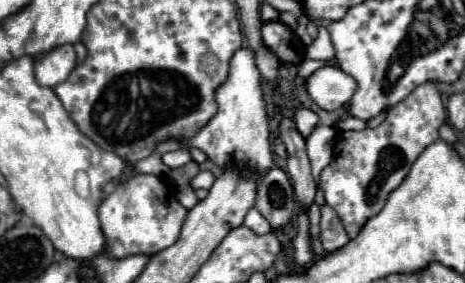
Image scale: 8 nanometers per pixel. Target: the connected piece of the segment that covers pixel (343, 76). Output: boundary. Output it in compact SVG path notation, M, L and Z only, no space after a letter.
M321 67L311 77L307 77L305 87L309 97L321 109L335 111L345 107L351 101L357 89L357 83L339 67Z

